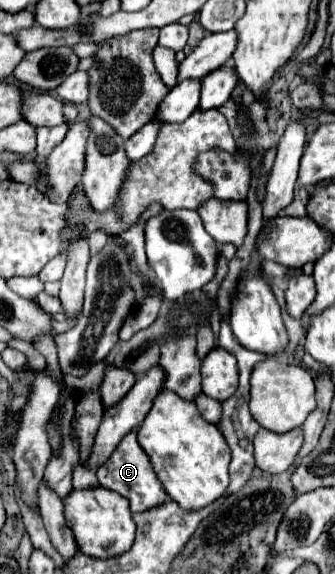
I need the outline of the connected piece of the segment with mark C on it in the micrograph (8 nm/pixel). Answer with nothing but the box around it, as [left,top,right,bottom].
[97,431,167,513]

